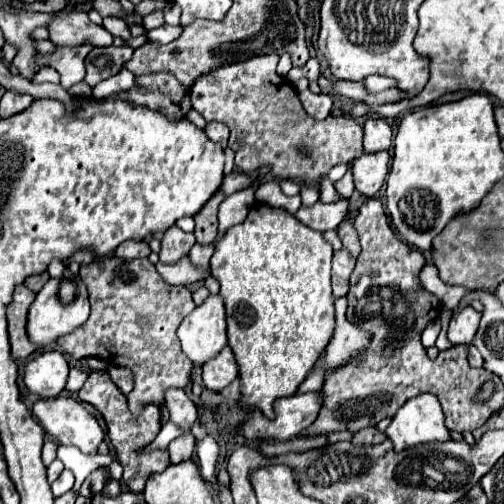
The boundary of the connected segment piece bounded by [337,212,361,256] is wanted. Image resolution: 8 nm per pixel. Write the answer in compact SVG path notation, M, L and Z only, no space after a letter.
M347 212L347 216L343 218L343 222L339 224L339 228L337 228L337 234L339 234L339 238L341 238L341 242L343 242L343 246L353 254L353 256L359 256L359 252L361 252L361 246L359 246L359 238L357 238L357 230L355 230L355 226L353 226L353 218L349 216L349 212Z

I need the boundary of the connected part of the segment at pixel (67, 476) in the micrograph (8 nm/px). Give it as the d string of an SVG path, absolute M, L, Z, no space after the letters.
M63 470L63 472L59 474L59 478L51 484L51 490L53 490L53 494L55 494L55 496L63 496L65 492L69 492L69 490L73 488L73 482L75 482L73 472Z

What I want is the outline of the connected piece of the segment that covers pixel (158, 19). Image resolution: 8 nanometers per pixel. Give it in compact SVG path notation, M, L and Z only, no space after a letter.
M163 9L156 10L143 17L143 25L147 31L158 28L164 23Z

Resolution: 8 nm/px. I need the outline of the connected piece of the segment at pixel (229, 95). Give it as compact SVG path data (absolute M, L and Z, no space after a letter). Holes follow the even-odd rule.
M271 54L219 66L195 80L191 102L205 120L229 126L229 148L235 152L235 166L239 170L253 174L269 164L279 178L317 186L319 176L327 174L335 164L351 162L363 154L363 128L348 115L329 115L319 122L309 118L295 88L275 72L277 60L279 56ZM301 150L307 150L307 154Z

